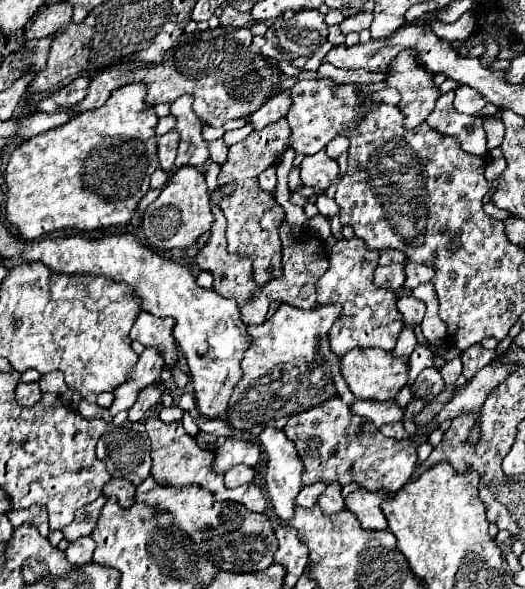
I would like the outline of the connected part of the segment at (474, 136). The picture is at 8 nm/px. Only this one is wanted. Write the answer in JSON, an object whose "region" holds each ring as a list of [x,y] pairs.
{"region":[[[455,92],[441,94],[441,98],[437,100],[435,110],[427,118],[427,124],[433,130],[437,130],[439,134],[455,136],[465,152],[475,154],[475,156],[487,154],[487,140],[485,140],[485,130],[483,130],[483,118],[459,114],[453,108],[453,98],[455,98]]]}

